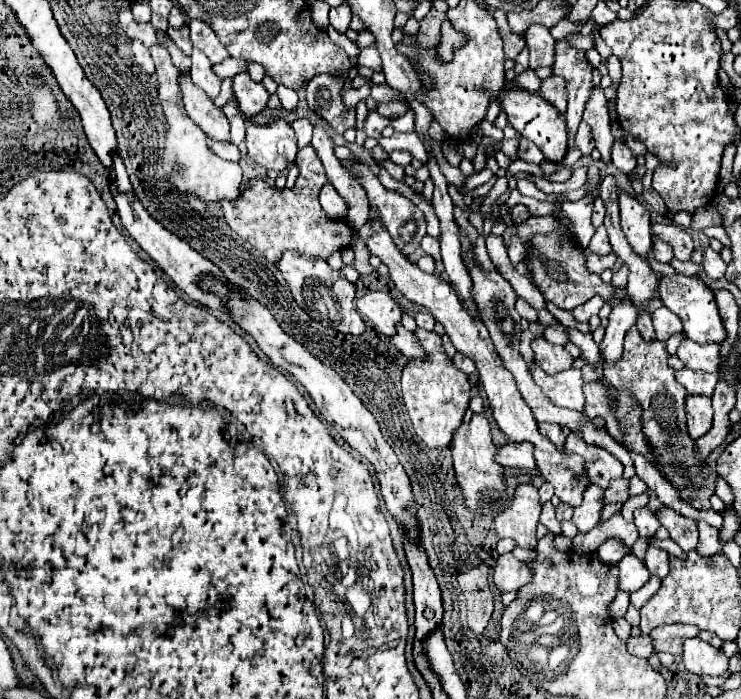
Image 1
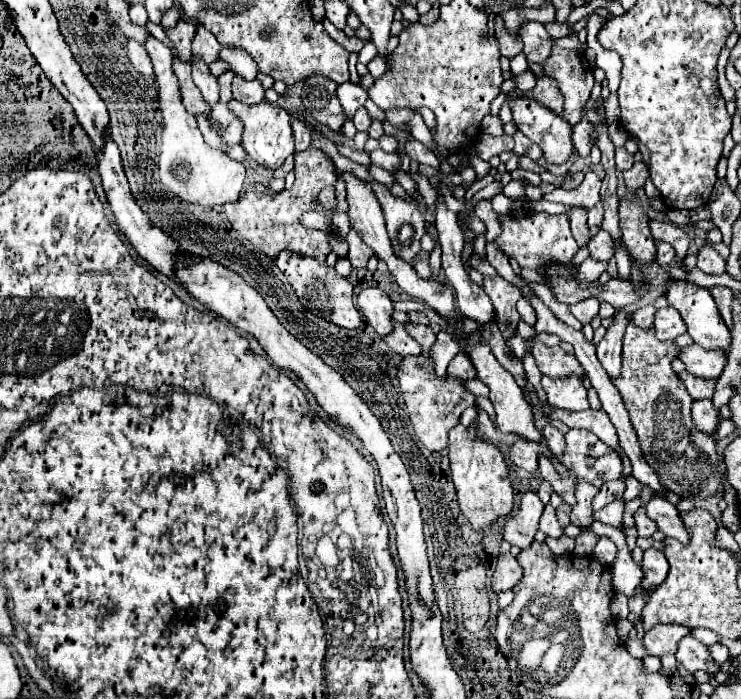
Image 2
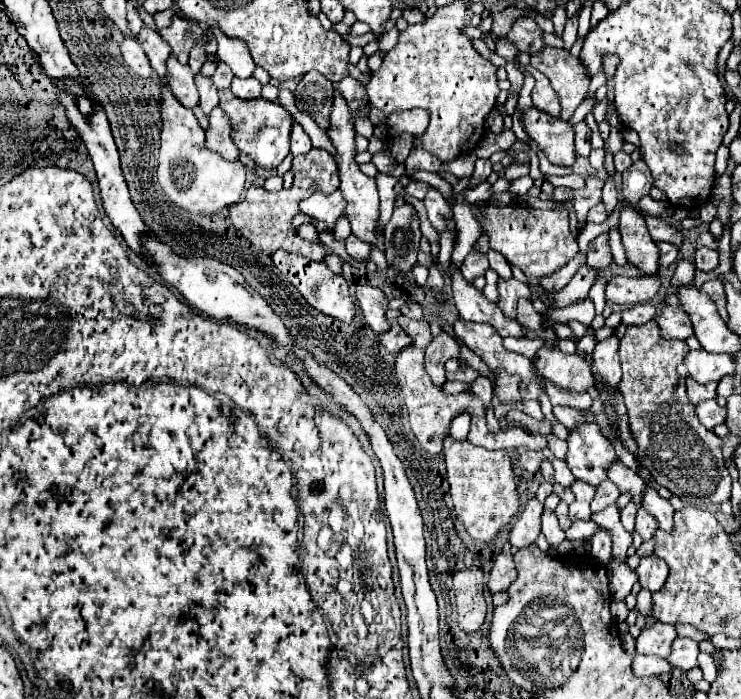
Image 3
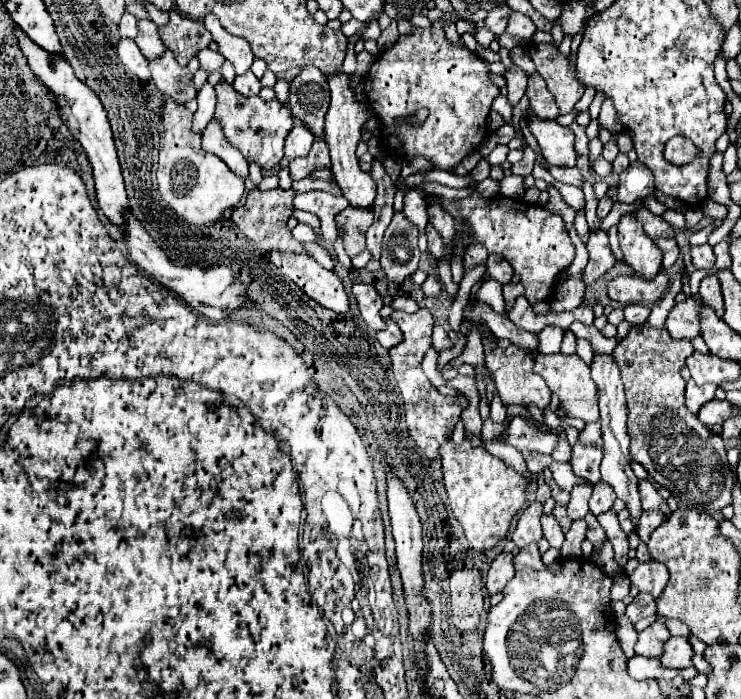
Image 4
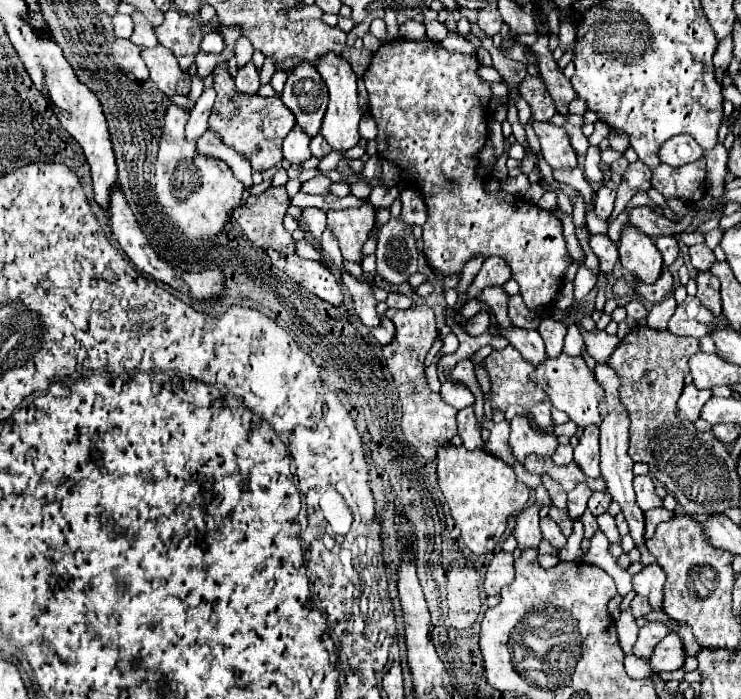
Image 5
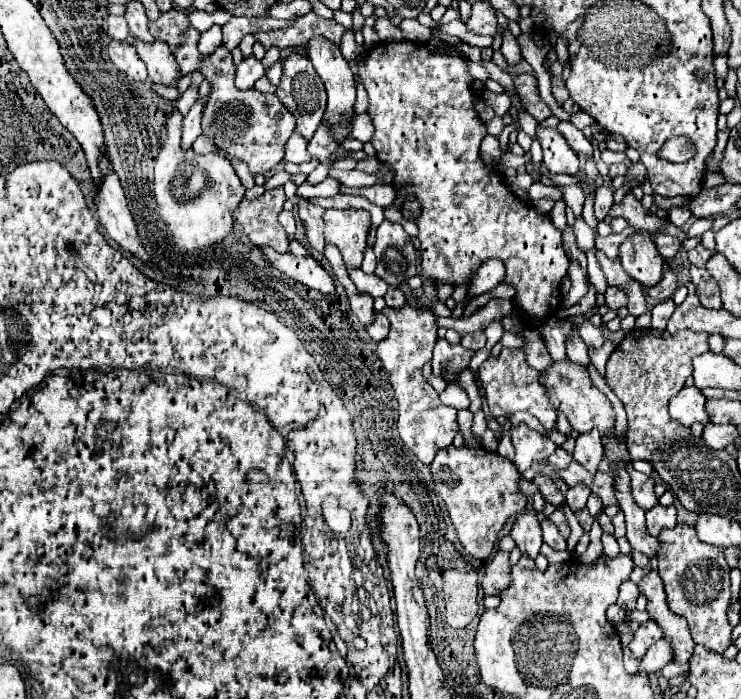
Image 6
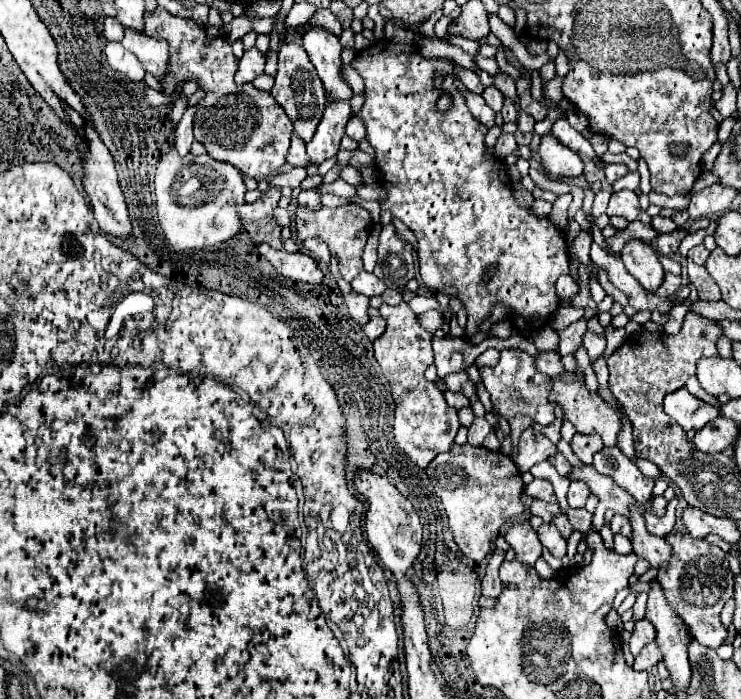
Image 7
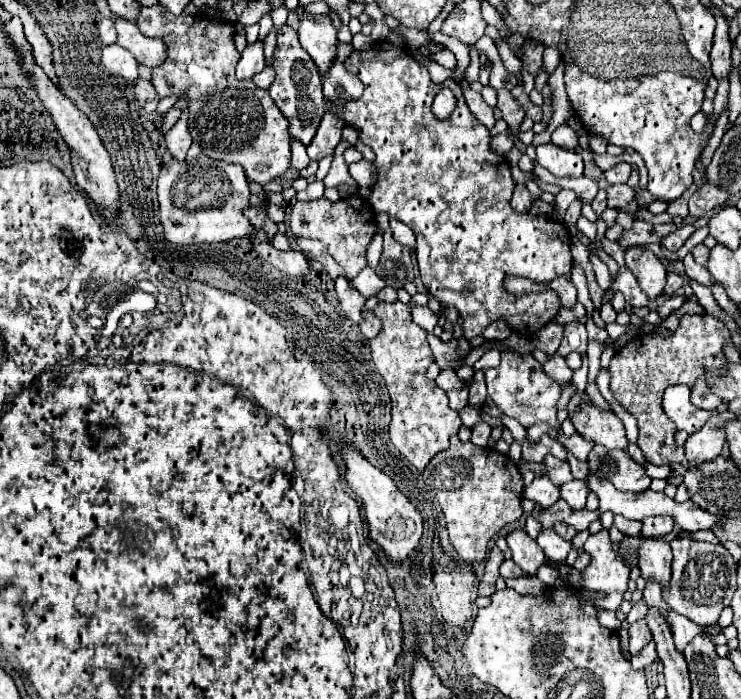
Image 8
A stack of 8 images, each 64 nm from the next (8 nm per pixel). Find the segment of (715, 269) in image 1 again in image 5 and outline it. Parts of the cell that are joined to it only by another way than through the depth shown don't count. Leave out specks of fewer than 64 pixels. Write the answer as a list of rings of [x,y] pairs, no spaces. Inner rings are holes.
[[[694,244],[690,246],[690,262],[696,270],[708,270],[714,262],[714,252],[706,244]]]

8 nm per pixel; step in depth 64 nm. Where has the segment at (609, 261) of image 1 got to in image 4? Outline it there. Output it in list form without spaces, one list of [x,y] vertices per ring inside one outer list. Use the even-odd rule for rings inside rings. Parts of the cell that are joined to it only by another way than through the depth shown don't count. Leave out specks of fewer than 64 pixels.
[[[580,274],[568,278],[566,282],[562,282],[562,284],[554,290],[550,308],[552,308],[554,312],[570,312],[570,310],[574,310],[574,308],[580,306],[580,302],[582,302],[584,290],[586,290],[586,286],[584,286]]]

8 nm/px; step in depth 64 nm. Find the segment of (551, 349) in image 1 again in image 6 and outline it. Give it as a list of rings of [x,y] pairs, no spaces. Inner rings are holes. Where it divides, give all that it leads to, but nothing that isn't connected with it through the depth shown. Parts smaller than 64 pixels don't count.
[[[554,362],[552,368],[548,368],[542,376],[540,376],[540,382],[546,386],[546,392],[548,392],[548,398],[550,402],[556,406],[556,410],[560,410],[570,426],[582,434],[582,432],[588,432],[592,430],[594,426],[600,430],[602,436],[610,436],[614,426],[616,426],[616,414],[614,414],[614,408],[610,404],[610,400],[592,384],[588,372],[574,364],[574,362]]]

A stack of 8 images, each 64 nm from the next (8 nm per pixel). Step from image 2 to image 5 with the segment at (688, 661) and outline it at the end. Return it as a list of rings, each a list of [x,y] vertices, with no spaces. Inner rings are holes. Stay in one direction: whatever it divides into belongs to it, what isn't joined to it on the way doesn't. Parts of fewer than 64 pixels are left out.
[[[668,634],[664,640],[656,644],[656,650],[652,652],[652,658],[648,658],[648,664],[656,672],[672,672],[678,670],[684,662],[684,650],[682,642],[676,634]]]

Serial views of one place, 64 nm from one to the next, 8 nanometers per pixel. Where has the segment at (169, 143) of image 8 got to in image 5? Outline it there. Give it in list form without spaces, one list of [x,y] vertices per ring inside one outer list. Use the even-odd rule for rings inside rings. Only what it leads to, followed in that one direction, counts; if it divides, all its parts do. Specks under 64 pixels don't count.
[[[206,88],[202,92],[202,96],[198,98],[196,106],[190,110],[190,120],[186,124],[186,138],[188,140],[198,140],[206,128],[208,128],[208,116],[210,116],[210,110],[212,110],[212,104],[214,104],[214,88]]]

